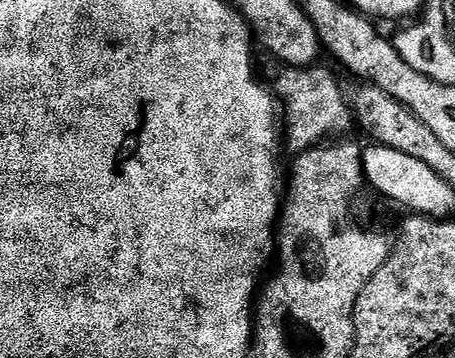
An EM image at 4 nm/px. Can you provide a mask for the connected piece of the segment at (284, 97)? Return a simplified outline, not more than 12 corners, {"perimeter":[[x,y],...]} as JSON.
{"perimeter":[[327,67],[282,68],[273,91],[285,147],[308,151],[353,125]]}

